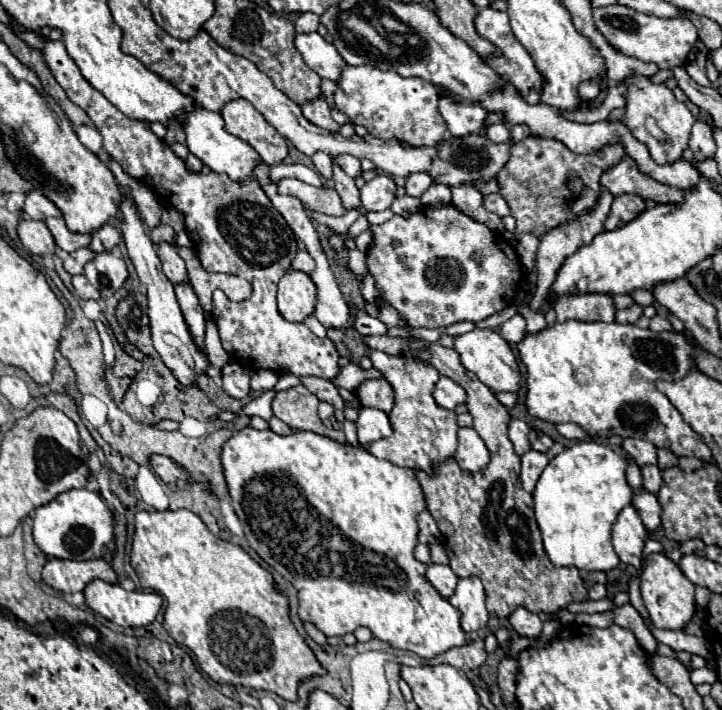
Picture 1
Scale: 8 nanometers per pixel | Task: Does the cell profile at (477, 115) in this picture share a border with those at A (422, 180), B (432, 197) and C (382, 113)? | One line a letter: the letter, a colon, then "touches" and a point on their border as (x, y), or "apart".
A: apart
B: apart
C: touches (442, 116)

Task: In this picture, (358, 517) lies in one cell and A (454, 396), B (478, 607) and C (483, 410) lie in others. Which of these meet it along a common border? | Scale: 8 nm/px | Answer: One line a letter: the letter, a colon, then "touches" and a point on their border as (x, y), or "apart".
A: apart
B: touches (460, 618)
C: touches (421, 489)

